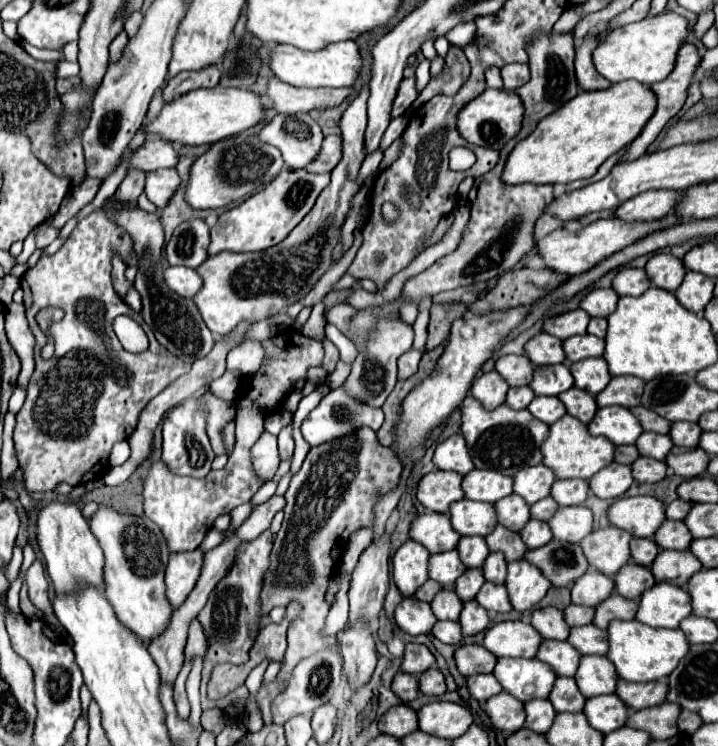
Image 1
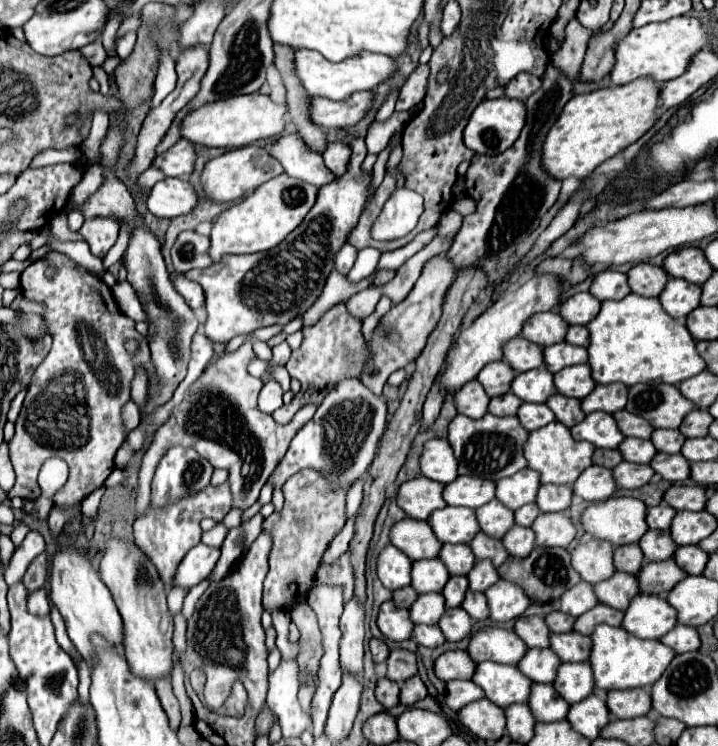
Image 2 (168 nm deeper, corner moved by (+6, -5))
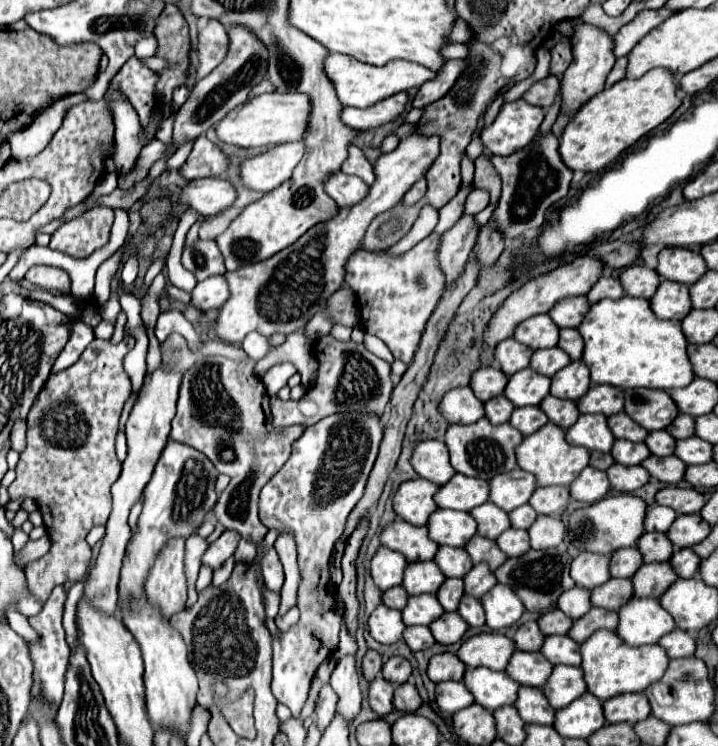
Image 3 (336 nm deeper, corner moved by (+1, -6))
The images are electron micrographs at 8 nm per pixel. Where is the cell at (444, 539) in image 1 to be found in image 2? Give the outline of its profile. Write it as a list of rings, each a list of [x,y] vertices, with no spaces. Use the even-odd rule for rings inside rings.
[[[406,517],[392,527],[390,541],[402,553],[406,553],[412,561],[434,559],[434,557],[438,557],[438,553],[442,549],[442,543],[438,541],[438,537],[434,537],[430,523],[418,521],[418,519],[412,519],[412,517]]]

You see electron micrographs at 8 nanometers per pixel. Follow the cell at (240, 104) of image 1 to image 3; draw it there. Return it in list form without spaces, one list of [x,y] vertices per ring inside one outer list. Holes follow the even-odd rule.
[[[271,92],[255,96],[245,102],[239,110],[227,114],[219,124],[215,124],[217,136],[235,146],[243,148],[261,148],[261,146],[277,146],[287,142],[299,142],[307,134],[307,122],[311,112],[311,100],[307,94],[299,92]]]

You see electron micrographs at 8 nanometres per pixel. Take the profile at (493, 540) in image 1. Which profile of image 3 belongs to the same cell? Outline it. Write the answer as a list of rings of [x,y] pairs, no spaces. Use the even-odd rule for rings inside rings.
[[[475,534],[475,536],[467,542],[465,550],[469,552],[469,556],[471,556],[473,564],[487,562],[491,570],[499,568],[499,566],[507,560],[507,556],[499,550],[499,546],[495,544],[495,540],[483,538],[483,536],[479,536],[479,534]]]

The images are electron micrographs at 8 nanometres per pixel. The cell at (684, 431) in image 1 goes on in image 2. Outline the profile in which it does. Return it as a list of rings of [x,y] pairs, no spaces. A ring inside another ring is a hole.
[[[656,429],[652,433],[650,441],[662,453],[680,453],[686,437],[678,429],[674,429],[674,431],[670,431],[670,429]]]

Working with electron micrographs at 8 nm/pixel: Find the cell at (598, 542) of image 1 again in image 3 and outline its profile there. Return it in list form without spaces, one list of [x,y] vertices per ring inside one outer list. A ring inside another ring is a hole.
[[[581,552],[571,562],[571,578],[575,580],[577,586],[583,586],[587,590],[593,590],[605,584],[611,578],[609,576],[609,556]]]

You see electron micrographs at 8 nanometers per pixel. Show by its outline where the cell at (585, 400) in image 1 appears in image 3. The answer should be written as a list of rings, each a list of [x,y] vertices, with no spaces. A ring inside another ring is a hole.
[[[545,396],[543,402],[539,404],[539,408],[547,414],[547,418],[553,424],[557,424],[563,430],[573,426],[579,418],[579,410],[577,410],[577,404],[573,400],[561,400],[555,396]]]

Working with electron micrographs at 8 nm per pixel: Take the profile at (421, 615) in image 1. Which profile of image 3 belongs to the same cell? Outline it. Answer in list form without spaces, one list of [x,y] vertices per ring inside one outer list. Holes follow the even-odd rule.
[[[379,604],[369,616],[369,632],[381,644],[395,644],[397,640],[401,640],[403,630],[405,630],[405,624],[401,620],[399,610],[391,610]]]

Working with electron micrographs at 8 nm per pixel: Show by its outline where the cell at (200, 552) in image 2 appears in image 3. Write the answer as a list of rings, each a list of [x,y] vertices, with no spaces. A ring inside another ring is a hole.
[[[225,530],[205,552],[203,556],[203,564],[209,564],[211,568],[219,568],[229,556],[233,556],[237,544],[239,544],[239,534],[235,534],[233,530]]]

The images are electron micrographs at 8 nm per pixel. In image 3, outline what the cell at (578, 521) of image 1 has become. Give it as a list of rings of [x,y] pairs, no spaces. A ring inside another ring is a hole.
[[[537,516],[537,520],[531,524],[531,528],[527,532],[531,538],[531,548],[547,550],[547,548],[555,548],[563,542],[565,526],[559,518]]]

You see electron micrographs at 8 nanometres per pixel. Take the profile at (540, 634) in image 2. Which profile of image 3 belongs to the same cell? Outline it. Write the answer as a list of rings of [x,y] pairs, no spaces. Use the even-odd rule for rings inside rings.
[[[537,622],[521,624],[513,636],[517,650],[523,650],[523,652],[537,652],[541,648],[543,640],[545,640],[545,636],[541,634]]]

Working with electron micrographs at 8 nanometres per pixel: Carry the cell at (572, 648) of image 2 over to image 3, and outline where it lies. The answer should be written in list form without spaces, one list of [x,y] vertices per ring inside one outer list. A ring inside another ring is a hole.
[[[547,636],[543,640],[543,646],[539,652],[553,664],[569,664],[569,666],[581,666],[581,654],[579,644],[571,640],[569,636]]]

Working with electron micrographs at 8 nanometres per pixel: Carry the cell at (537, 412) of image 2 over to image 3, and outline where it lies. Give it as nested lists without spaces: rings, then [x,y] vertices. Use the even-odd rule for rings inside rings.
[[[525,406],[525,408],[515,408],[509,424],[513,428],[517,428],[523,436],[529,436],[533,432],[537,432],[541,426],[545,426],[549,422],[549,418],[545,416],[545,412],[539,406]]]

